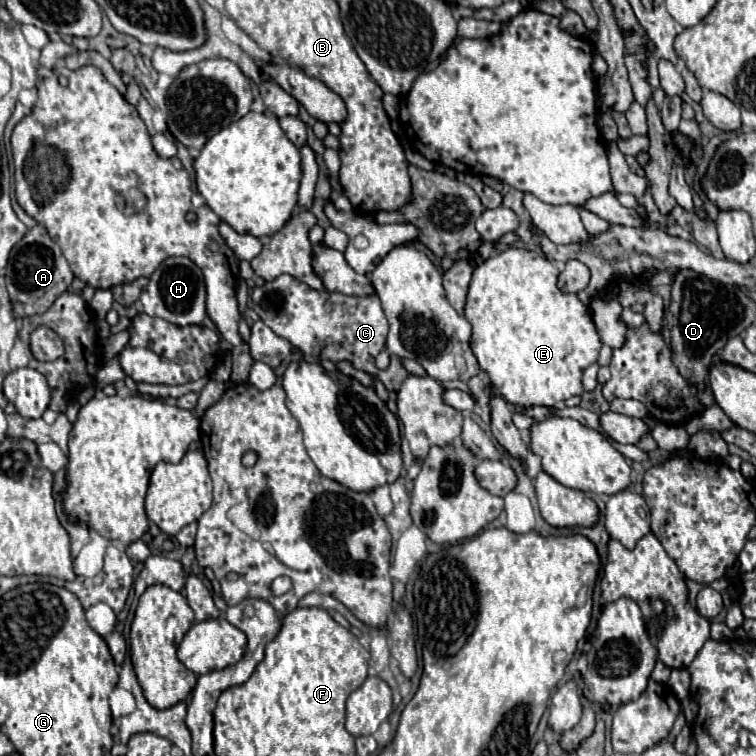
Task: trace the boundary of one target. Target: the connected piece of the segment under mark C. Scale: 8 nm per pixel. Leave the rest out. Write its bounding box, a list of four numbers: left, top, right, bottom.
[252,275,410,391]

